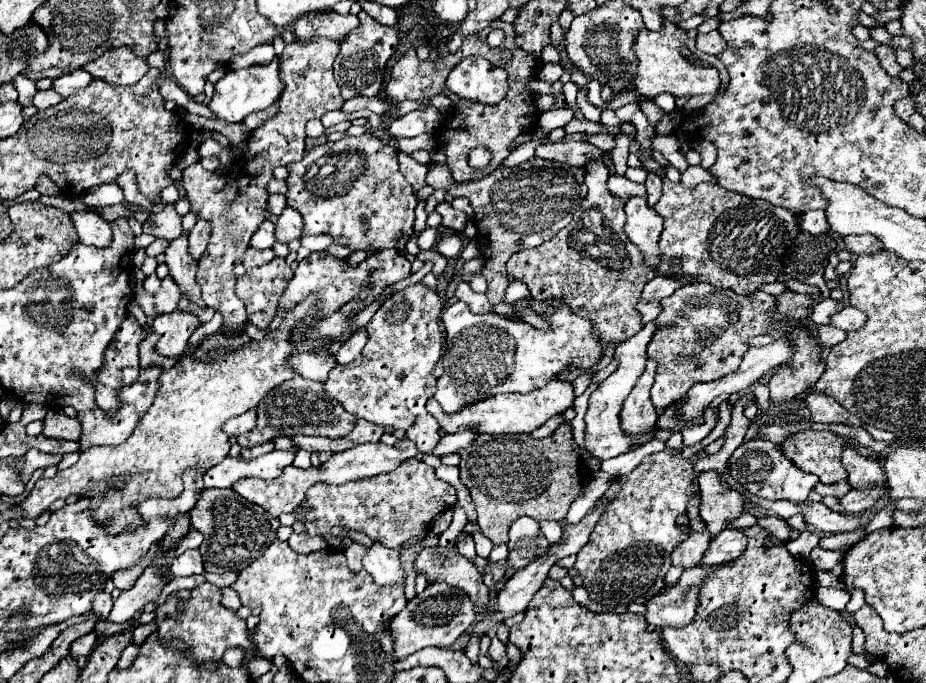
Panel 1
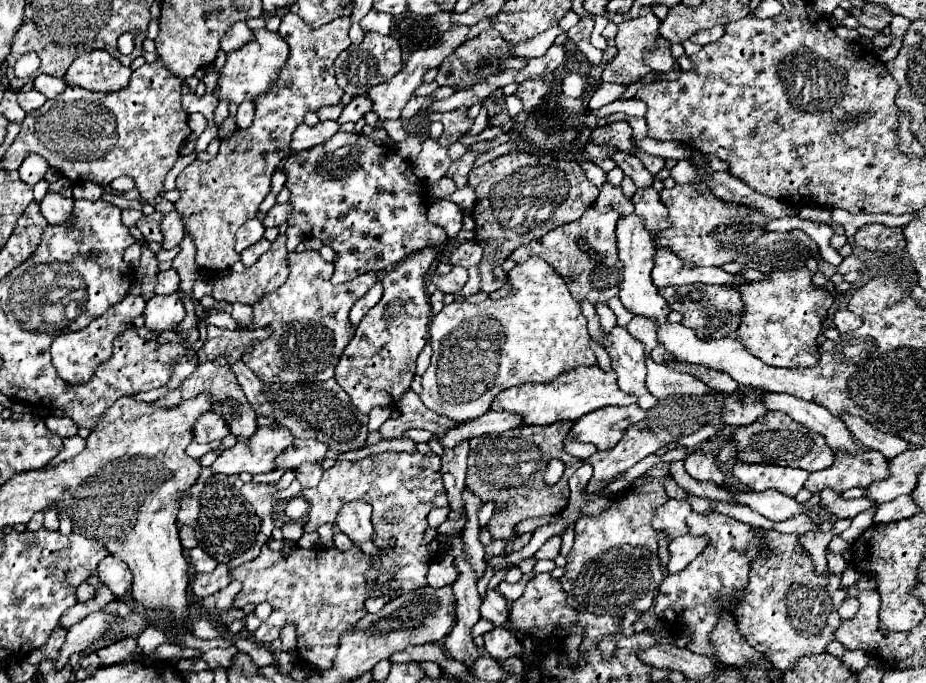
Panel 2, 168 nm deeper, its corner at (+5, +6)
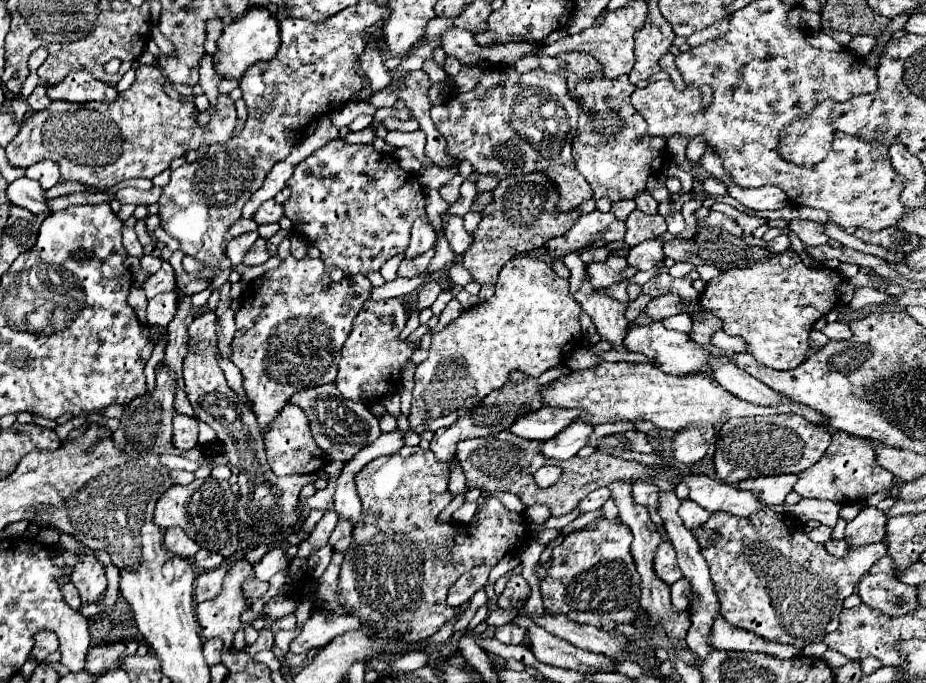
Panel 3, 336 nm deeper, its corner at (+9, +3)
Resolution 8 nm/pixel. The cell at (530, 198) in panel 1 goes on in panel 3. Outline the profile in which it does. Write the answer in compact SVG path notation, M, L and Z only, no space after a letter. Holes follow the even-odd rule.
M539 171L531 175L513 175L499 181L499 185L493 189L491 203L487 203L487 211L483 211L483 219L473 233L475 239L463 255L463 267L481 285L481 301L491 299L495 293L497 273L509 259L515 257L515 253L541 247L549 239L563 235L581 215L579 207L571 211L559 211L557 203L559 193L555 191L555 183L551 183L551 179Z

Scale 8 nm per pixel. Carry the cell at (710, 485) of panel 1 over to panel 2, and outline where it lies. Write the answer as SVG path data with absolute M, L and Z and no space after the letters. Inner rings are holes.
M691 452L691 454L685 458L685 468L687 468L687 472L689 472L695 480L711 480L711 482L715 482L715 484L725 482L723 472L719 472L719 468L717 468L717 464L715 464L713 452L705 452L705 454Z

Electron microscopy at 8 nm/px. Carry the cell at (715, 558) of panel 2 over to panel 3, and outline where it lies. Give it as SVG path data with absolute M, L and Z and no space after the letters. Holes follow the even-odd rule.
M685 499L679 507L679 517L683 519L683 525L691 531L703 527L703 523L707 523L707 519L711 517L711 513L703 511L703 507L699 507L695 501Z

